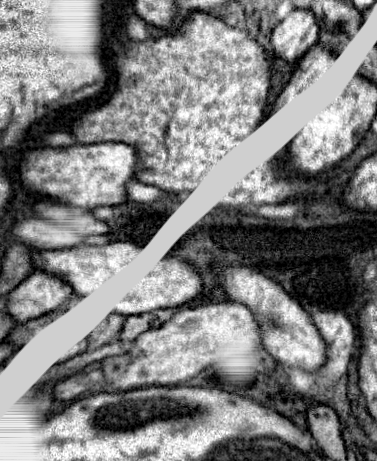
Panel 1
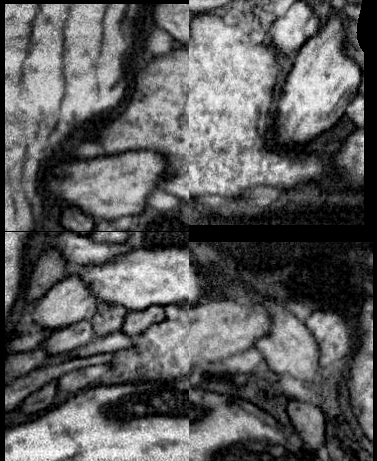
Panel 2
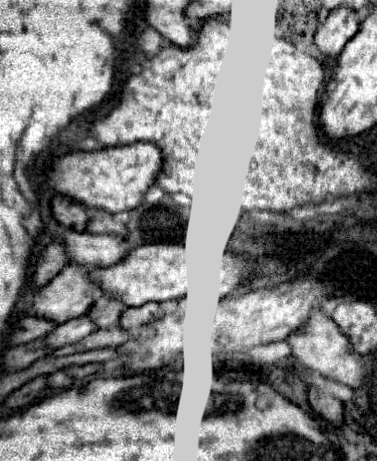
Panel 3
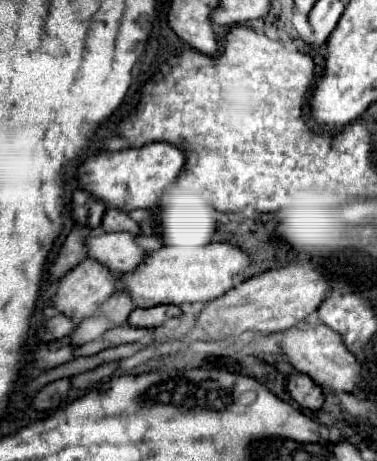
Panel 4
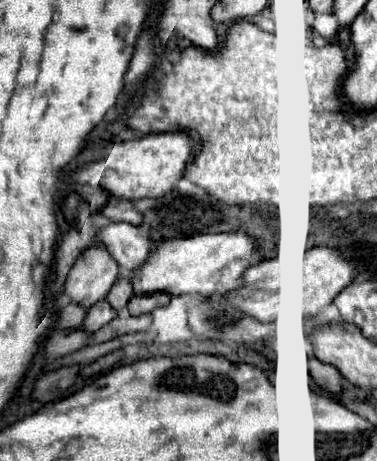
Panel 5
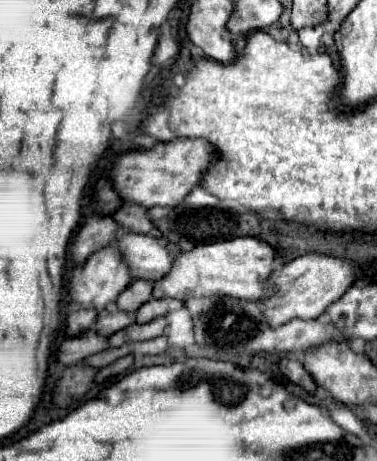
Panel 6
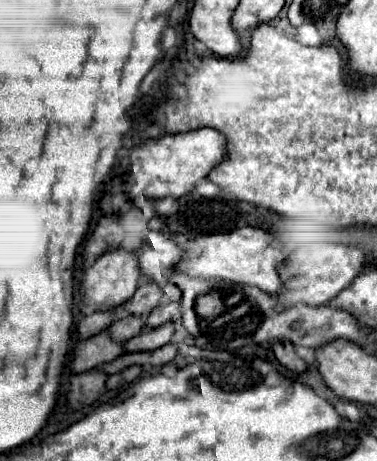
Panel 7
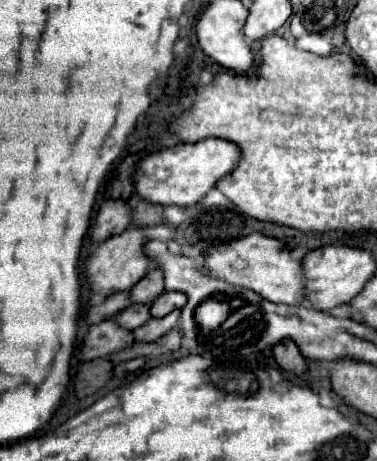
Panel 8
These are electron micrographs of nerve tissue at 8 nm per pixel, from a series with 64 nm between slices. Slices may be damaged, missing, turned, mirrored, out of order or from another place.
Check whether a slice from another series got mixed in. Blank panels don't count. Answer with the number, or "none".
none

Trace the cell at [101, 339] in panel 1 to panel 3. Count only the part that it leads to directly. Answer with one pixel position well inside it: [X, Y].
[106, 313]

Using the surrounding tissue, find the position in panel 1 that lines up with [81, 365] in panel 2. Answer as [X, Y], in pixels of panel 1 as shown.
[86, 372]

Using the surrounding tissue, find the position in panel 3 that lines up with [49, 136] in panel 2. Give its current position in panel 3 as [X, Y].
[25, 130]

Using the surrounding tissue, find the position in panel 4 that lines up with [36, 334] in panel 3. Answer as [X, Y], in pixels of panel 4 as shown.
[45, 335]

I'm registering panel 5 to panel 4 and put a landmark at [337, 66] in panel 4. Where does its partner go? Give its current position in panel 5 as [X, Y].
[356, 57]

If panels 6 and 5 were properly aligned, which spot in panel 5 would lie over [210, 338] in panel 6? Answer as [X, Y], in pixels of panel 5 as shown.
[202, 330]

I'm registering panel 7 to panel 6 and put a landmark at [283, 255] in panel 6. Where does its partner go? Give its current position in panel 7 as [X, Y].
[281, 246]

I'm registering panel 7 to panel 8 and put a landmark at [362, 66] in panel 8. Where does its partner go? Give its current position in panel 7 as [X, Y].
[360, 57]

